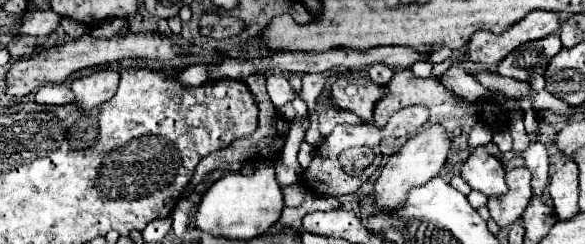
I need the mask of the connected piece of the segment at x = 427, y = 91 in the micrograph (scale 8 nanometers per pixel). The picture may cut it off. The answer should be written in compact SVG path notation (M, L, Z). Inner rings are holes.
M399 70L393 74L393 78L389 80L389 84L385 86L387 88L387 94L375 104L375 110L373 110L373 124L377 128L383 128L387 124L387 120L391 118L391 114L395 114L397 110L405 108L405 106L425 106L427 110L431 110L430 124L439 123L443 124L447 130L455 130L455 128L461 128L463 130L463 140L469 138L469 132L471 132L471 126L475 122L475 118L471 116L469 110L461 110L453 96L445 90L443 84L439 84L435 78L417 78L411 70Z

